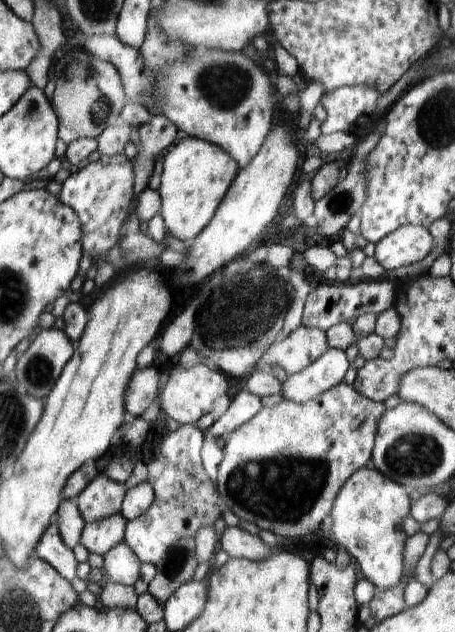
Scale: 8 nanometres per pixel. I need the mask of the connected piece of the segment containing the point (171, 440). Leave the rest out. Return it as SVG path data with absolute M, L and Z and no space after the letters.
M179 425L177 430L166 436L161 444L161 454L165 457L167 465L161 475L153 482L155 500L140 517L133 521L128 521L124 532L124 543L138 556L141 563L151 563L157 566L161 564L167 556L173 544L188 537L194 538L197 531L205 527L213 527L213 523L226 510L225 501L216 484L209 478L205 468L203 468L203 446L204 434L195 425Z

